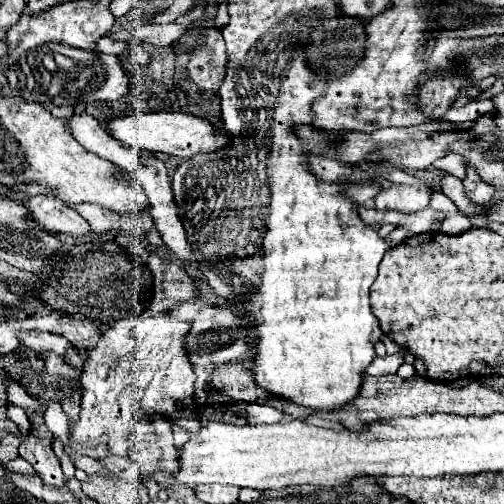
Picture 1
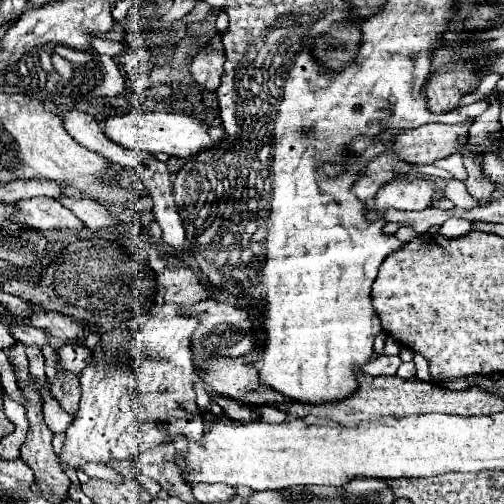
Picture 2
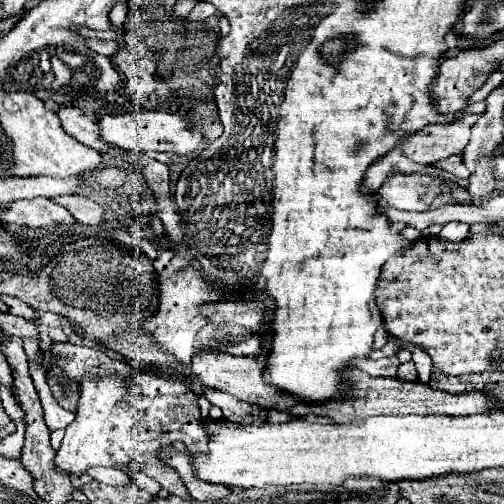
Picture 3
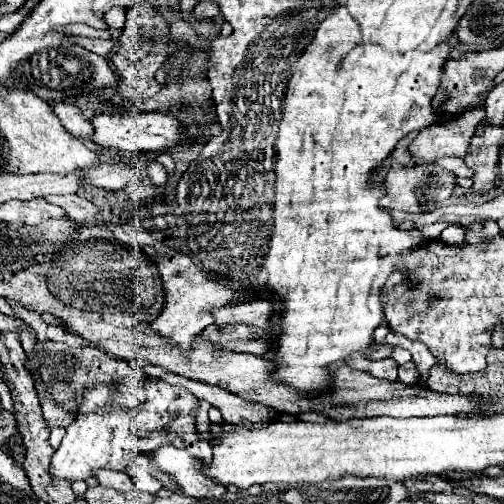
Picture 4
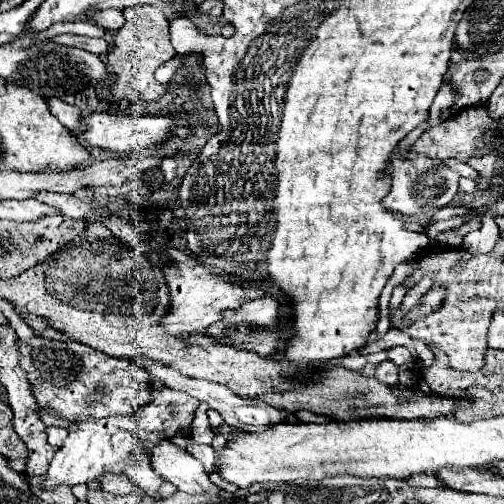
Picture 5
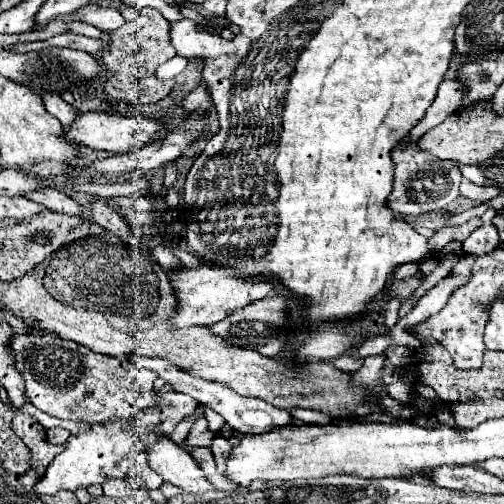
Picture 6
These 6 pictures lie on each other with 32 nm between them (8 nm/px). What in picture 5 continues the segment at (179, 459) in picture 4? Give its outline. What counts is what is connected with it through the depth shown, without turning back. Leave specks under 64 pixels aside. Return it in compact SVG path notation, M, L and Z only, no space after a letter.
M162 440L150 450L150 466L164 480L172 482L178 490L186 494L220 492L220 488L208 480L202 466L198 466L198 460L170 440Z

